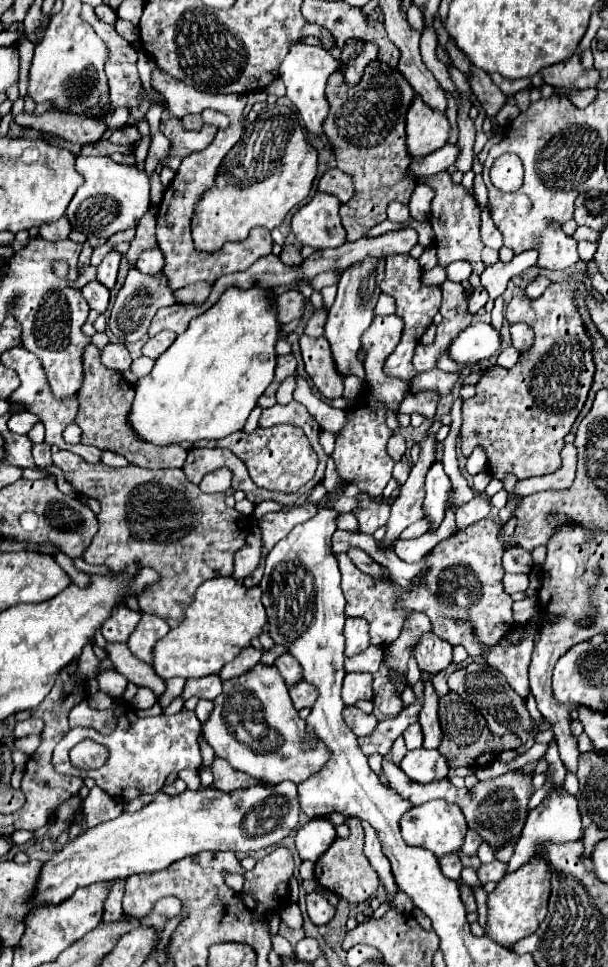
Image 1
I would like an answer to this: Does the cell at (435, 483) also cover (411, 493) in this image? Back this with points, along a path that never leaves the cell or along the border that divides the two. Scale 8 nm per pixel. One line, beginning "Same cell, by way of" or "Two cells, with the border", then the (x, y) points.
Two cells, with the border (423, 519), (422, 505), (425, 499), (425, 476), (427, 470), (430, 468), (430, 465), (432, 465), (434, 461), (437, 461)

